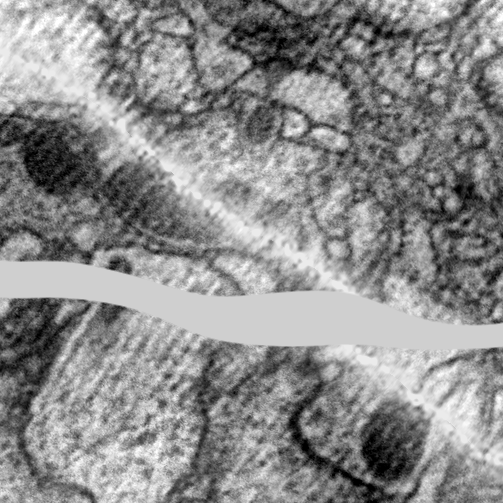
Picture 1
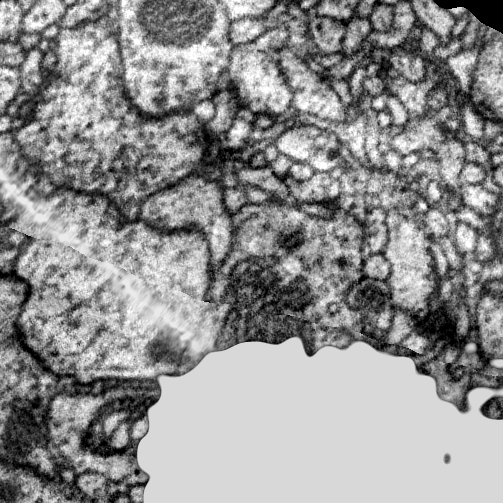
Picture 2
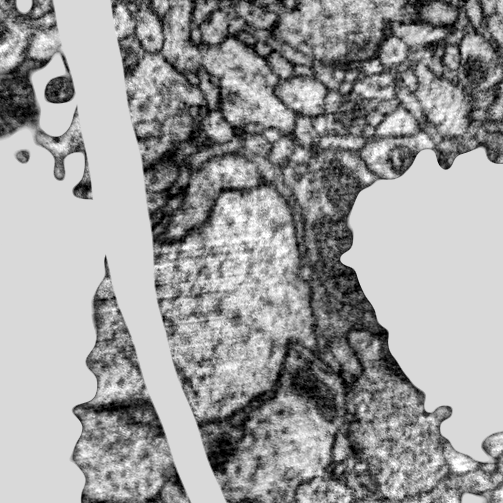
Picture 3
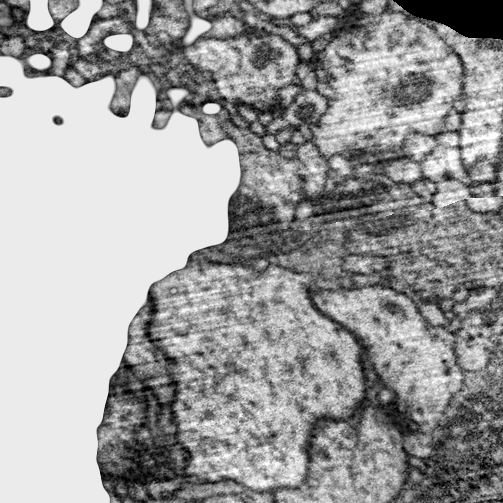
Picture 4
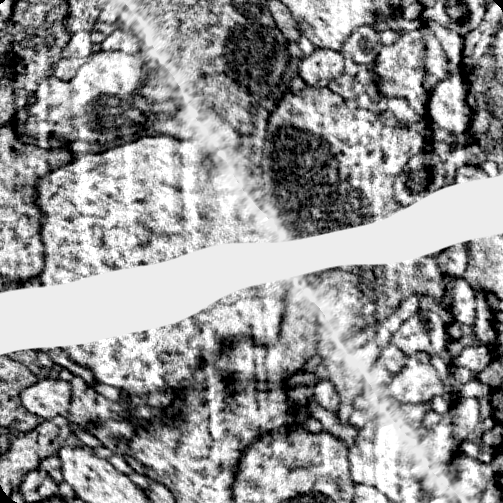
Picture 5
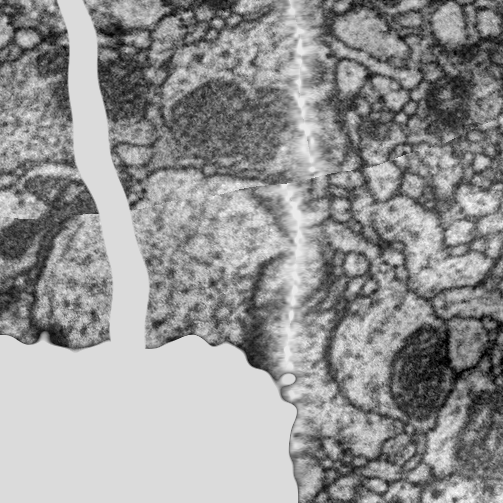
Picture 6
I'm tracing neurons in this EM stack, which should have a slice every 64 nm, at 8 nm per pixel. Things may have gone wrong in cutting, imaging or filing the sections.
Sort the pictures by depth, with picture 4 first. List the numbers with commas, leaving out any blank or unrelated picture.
4, 3, 6, 5, 1, 2

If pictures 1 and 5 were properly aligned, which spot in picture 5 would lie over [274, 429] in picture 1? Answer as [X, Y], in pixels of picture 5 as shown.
[231, 441]

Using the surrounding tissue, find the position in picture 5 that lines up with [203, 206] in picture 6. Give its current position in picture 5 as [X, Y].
[246, 219]

